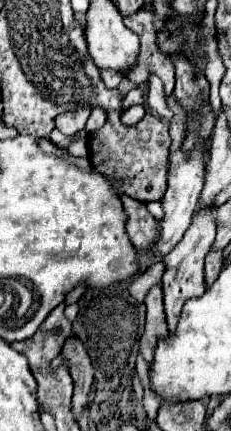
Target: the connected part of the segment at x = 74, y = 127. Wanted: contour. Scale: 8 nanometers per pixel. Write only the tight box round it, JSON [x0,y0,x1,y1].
[55,109,89,135]

